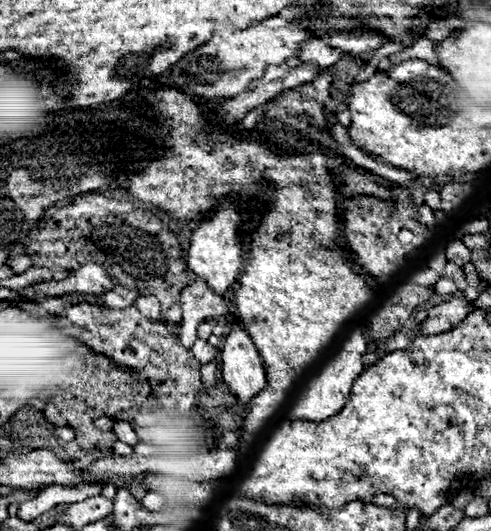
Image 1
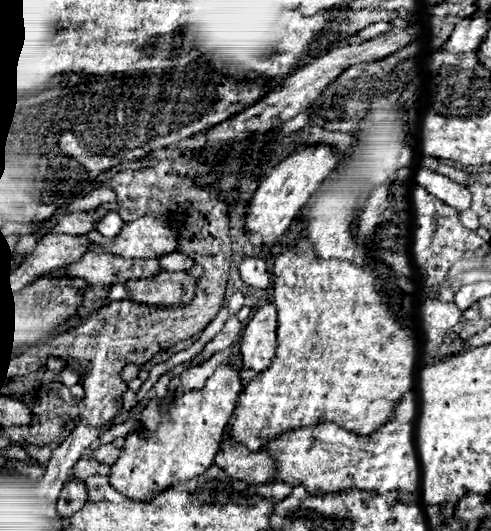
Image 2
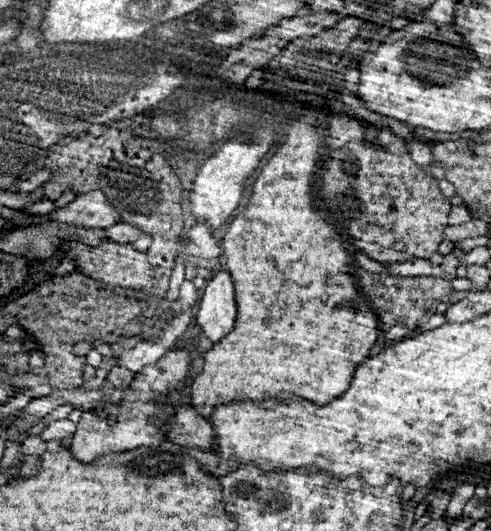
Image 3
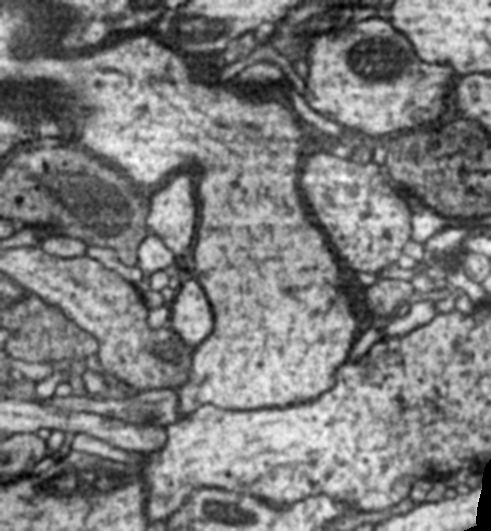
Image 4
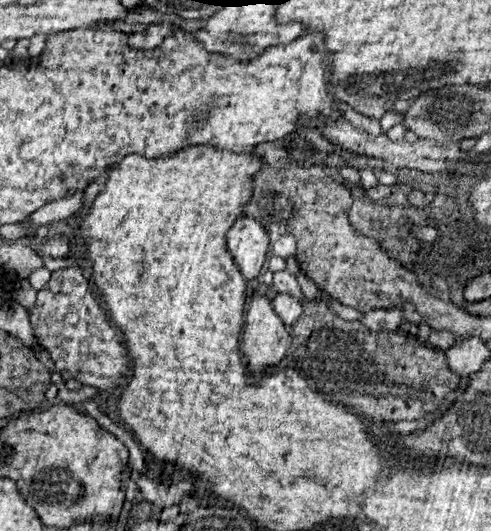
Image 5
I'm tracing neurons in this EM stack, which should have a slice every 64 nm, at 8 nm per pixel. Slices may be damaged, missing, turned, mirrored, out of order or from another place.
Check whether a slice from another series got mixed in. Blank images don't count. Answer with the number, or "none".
none

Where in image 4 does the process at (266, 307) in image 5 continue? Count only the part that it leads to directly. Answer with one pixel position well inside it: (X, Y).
(173, 215)

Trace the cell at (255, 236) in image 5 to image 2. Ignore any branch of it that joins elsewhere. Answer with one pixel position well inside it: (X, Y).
(258, 349)

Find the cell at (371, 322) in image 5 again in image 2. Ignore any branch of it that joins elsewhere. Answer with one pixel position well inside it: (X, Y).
(173, 262)

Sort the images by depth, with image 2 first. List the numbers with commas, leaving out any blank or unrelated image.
2, 3, 1, 4, 5

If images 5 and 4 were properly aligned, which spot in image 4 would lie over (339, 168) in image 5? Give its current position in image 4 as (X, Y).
(111, 395)

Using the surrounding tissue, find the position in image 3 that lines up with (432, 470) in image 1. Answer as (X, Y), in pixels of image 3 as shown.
(423, 455)

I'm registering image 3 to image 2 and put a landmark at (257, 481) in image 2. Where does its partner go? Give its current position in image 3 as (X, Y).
(213, 452)

